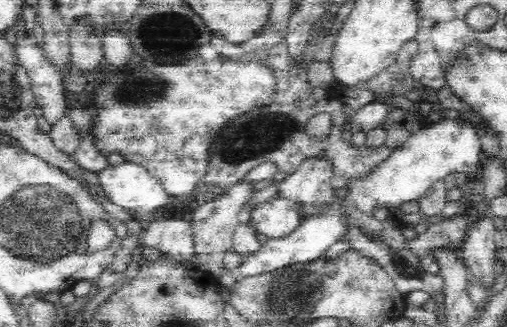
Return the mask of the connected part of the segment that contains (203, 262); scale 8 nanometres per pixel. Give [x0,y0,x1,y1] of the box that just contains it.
[190,182,255,278]

